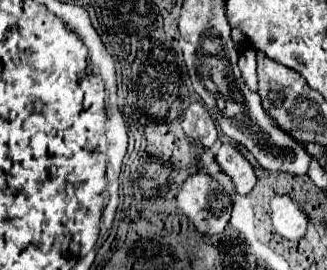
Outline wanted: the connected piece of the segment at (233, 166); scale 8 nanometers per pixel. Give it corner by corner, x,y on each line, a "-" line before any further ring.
222,144
216,154
216,160
222,166
222,170
228,176
232,176
232,180
236,182
238,194
248,194
254,188
254,184
256,184
254,166
240,154
238,148
234,148
230,144

